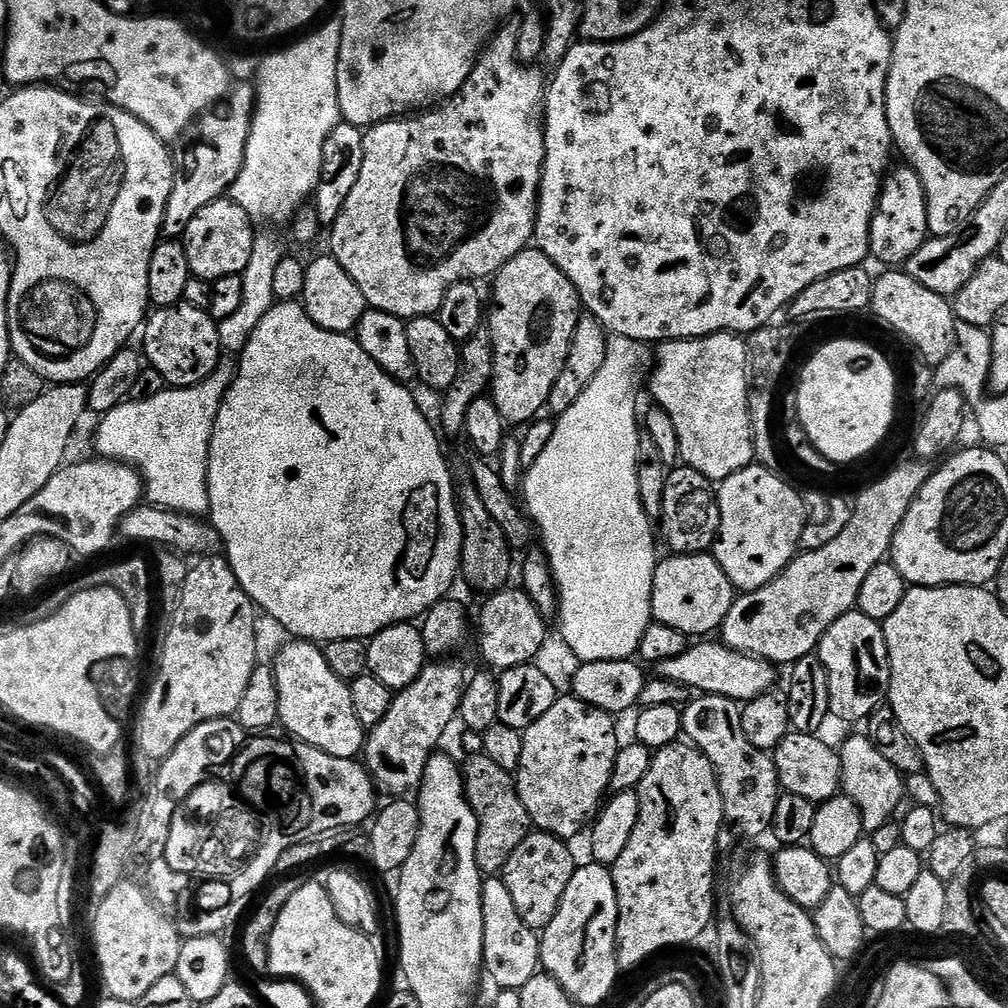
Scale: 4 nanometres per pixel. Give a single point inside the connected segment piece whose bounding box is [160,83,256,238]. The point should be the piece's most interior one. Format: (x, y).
(206, 167)

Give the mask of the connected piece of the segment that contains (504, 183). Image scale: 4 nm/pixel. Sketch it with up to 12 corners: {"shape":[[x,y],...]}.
{"shape":[[520,20],[364,132],[330,255],[436,316],[533,243],[546,76]]}

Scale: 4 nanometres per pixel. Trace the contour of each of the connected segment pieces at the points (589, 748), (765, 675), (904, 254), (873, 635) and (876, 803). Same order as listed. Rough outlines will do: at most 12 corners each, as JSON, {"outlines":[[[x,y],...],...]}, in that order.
{"outlines":[[[565,694],[523,729],[528,819],[568,842],[608,792],[613,713]],[[696,642],[658,666],[693,693],[747,702],[773,691],[768,660]],[[914,169],[885,175],[870,225],[871,259],[907,265],[930,239]],[[842,614],[820,639],[828,711],[864,722],[885,703],[881,621]],[[867,735],[839,745],[840,787],[864,832],[892,820],[906,780]]]}

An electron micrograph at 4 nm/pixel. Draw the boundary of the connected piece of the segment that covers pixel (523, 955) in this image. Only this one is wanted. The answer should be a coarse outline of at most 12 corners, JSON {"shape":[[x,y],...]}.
{"shape":[[503,879],[482,884],[483,971],[519,989],[541,971],[537,929]]}

